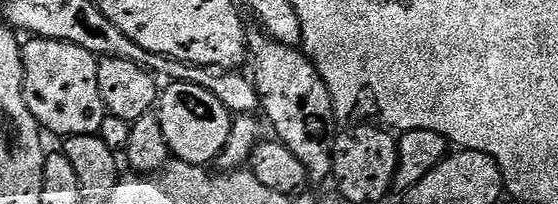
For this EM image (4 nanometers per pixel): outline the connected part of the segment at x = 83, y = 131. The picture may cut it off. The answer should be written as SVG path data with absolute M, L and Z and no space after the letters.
M45 37L25 40L24 98L41 130L57 133L60 139L74 135L99 134L106 115L102 91L98 87L96 54L69 41L51 41Z

